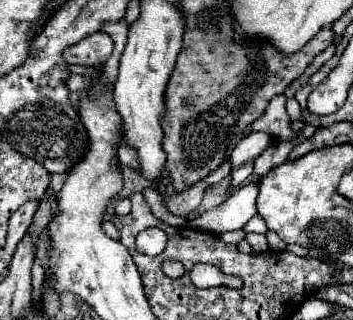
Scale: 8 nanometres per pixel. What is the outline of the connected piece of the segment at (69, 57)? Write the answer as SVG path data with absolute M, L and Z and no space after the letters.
M96 31L86 35L82 41L64 49L62 57L68 65L88 65L88 63L104 63L114 49L112 39L104 31Z

